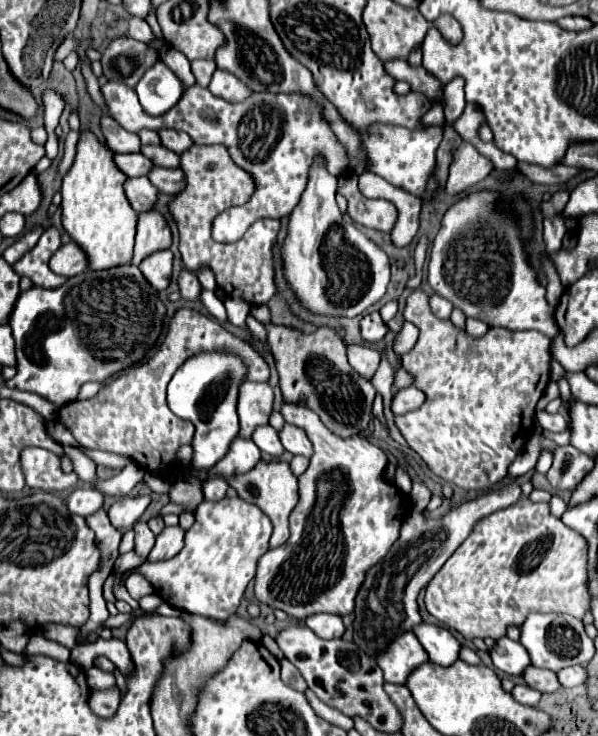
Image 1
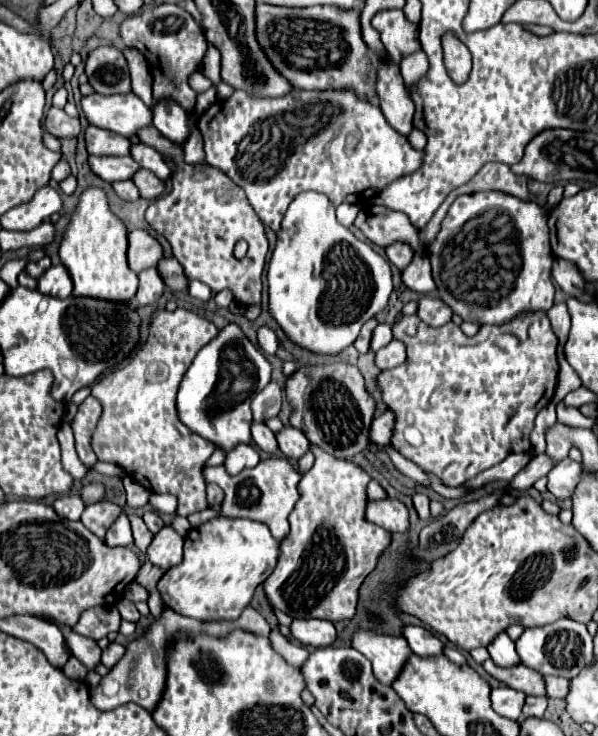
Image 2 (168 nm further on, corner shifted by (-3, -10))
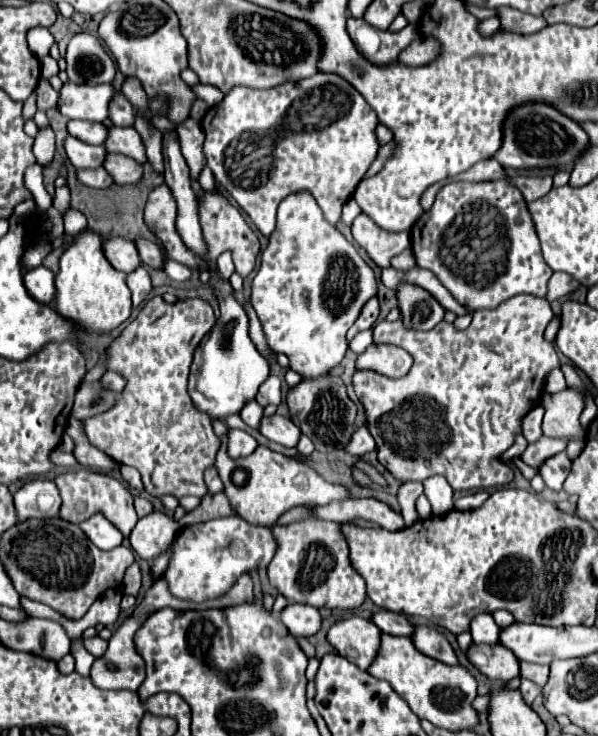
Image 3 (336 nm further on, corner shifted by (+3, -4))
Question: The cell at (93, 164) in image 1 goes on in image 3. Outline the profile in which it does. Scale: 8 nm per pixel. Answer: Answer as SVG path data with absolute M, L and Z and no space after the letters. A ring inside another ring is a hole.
M84 231L60 257L60 273L56 275L56 311L86 333L110 333L122 325L132 311L126 273L116 271L102 253L102 239Z

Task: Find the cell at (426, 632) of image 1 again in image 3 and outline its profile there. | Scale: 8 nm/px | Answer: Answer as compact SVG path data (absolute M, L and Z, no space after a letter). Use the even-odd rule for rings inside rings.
M378 611L372 615L370 619L380 631L390 633L390 635L404 635L410 637L414 627L410 625L410 621L406 619L406 615L402 613L392 613L392 611Z

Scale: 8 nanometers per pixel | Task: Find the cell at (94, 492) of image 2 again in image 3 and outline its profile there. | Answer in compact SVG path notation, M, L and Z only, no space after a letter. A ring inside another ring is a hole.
M76 467L72 471L66 471L66 473L60 473L54 477L54 483L60 491L60 497L62 497L62 507L60 507L60 513L58 517L64 519L64 521L70 521L70 523L82 523L84 519L92 517L94 513L102 513L106 519L110 519L110 523L114 523L126 537L130 535L130 531L134 529L136 521L138 521L138 515L134 511L134 503L132 503L132 493L128 491L128 487L124 483L120 483L118 479L114 477L108 477L108 475L100 475L100 473L94 473L90 469L84 469L84 467Z

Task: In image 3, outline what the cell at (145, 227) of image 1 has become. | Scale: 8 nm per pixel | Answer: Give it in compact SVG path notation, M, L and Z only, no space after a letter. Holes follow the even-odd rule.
M110 237L104 241L102 251L106 253L106 259L110 265L122 273L132 273L136 267L140 267L140 257L134 247L134 241L124 237Z

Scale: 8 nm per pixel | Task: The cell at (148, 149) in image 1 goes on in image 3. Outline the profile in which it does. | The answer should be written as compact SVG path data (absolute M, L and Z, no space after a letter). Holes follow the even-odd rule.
M110 127L110 137L106 137L104 147L108 153L122 153L140 163L146 163L144 143L132 127Z

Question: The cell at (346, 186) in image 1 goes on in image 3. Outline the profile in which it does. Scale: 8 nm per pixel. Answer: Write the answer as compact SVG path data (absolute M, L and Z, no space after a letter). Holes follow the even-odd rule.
M364 213L352 223L354 241L368 253L368 257L382 269L390 267L390 259L410 247L410 233L388 233L374 225Z

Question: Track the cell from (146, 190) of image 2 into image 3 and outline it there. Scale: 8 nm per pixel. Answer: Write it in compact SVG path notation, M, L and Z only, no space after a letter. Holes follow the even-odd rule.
M106 153L106 163L102 167L112 175L114 183L118 183L118 185L136 183L142 177L142 165L126 155Z

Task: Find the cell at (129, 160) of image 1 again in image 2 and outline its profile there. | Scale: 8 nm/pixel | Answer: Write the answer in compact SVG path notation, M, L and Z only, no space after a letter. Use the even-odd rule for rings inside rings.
M90 155L88 161L90 161L92 171L110 183L132 179L132 175L140 171L140 165L132 157L94 157Z

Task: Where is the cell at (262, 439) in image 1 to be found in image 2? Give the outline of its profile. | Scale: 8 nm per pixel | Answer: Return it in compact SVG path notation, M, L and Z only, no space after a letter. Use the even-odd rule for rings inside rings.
M252 423L252 441L256 443L258 449L274 455L278 451L276 435L264 425L264 423Z

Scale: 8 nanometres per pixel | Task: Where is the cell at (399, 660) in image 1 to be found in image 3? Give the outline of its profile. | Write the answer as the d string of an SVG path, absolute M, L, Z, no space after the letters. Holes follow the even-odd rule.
M348 617L336 621L328 631L330 645L360 669L368 669L380 645L380 633L372 621L362 617Z

